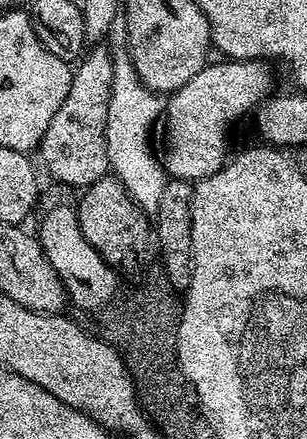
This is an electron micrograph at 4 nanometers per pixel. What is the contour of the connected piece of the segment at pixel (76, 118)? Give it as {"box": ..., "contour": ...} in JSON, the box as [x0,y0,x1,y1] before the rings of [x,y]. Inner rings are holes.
{"box":[39,44,113,187],"contour":[[[94,44],[73,69],[67,99],[63,99],[63,107],[55,111],[55,119],[51,119],[51,127],[47,127],[39,146],[39,154],[55,180],[65,185],[87,187],[110,172],[105,128],[112,82],[113,55],[110,46]]]}

